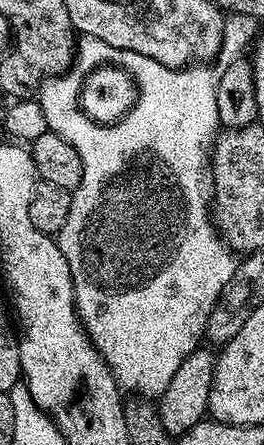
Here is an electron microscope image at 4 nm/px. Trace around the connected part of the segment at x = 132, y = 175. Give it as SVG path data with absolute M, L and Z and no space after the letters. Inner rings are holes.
M82 37L77 40L74 62L71 63L69 69L63 75L56 76L55 79L46 80L36 95L36 100L43 107L49 130L64 137L64 141L68 141L68 145L76 148L82 162L82 180L71 194L68 221L64 221L61 231L56 236L58 248L64 253L64 257L68 261L68 269L72 273L74 307L78 311L78 319L82 322L86 336L94 342L94 347L102 354L104 362L110 366L110 371L118 382L119 388L123 392L137 393L142 397L162 395L164 389L168 389L168 381L172 381L176 369L180 369L184 357L188 357L188 353L199 350L206 333L208 317L214 306L218 304L220 293L228 285L228 281L232 281L234 271L239 265L235 252L226 246L221 235L215 229L212 218L212 176L208 164L211 156L210 150L213 148L214 140L220 131L218 110L216 109L219 72L213 71L212 68L213 66L210 65L191 65L189 67L160 65L160 61L152 61L152 57L144 57L140 53L116 49L104 42L103 39ZM101 59L114 60L117 64L126 64L130 70L134 71L134 75L138 75L138 83L142 83L142 99L138 99L138 111L130 111L130 115L126 115L126 119L122 119L122 123L118 123L118 127L94 127L94 123L87 122L87 119L82 118L78 111L74 111L74 91L78 91L78 83L81 82L82 75L95 63L99 63Z

